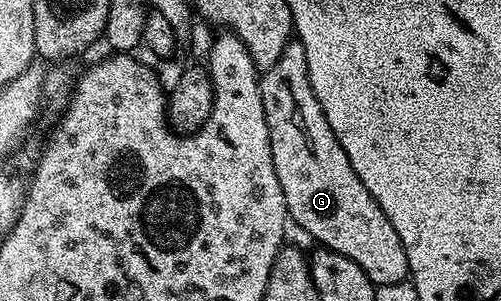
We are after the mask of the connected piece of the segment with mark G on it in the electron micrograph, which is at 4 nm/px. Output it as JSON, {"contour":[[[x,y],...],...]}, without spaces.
{"contour":[[[290,38],[283,53],[279,53],[279,61],[275,61],[275,65],[271,65],[271,69],[260,76],[260,81],[263,113],[267,117],[267,129],[271,137],[271,157],[275,161],[275,177],[279,177],[279,185],[283,189],[288,218],[292,222],[294,219],[324,250],[334,251],[355,261],[355,265],[368,273],[374,285],[406,279],[409,266],[403,241],[399,241],[399,233],[391,229],[391,221],[387,221],[383,209],[379,209],[367,185],[363,185],[355,169],[351,169],[351,161],[347,161],[343,145],[339,145],[335,133],[331,133],[331,125],[327,125],[327,117],[311,89],[307,53],[300,39]]]}

